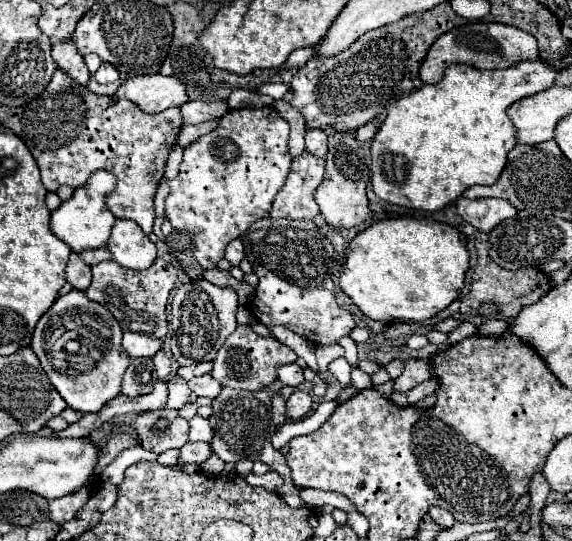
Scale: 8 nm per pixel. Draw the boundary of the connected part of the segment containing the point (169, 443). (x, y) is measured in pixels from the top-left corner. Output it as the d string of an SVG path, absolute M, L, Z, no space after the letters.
M160 408L152 412L142 412L134 420L132 428L142 440L142 448L156 454L180 448L188 442L188 422L180 418L176 410Z

